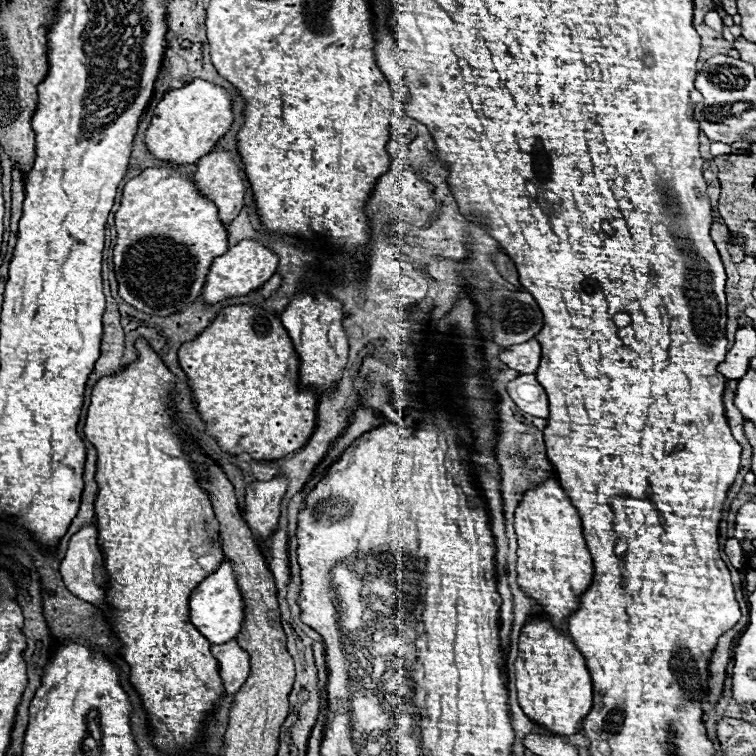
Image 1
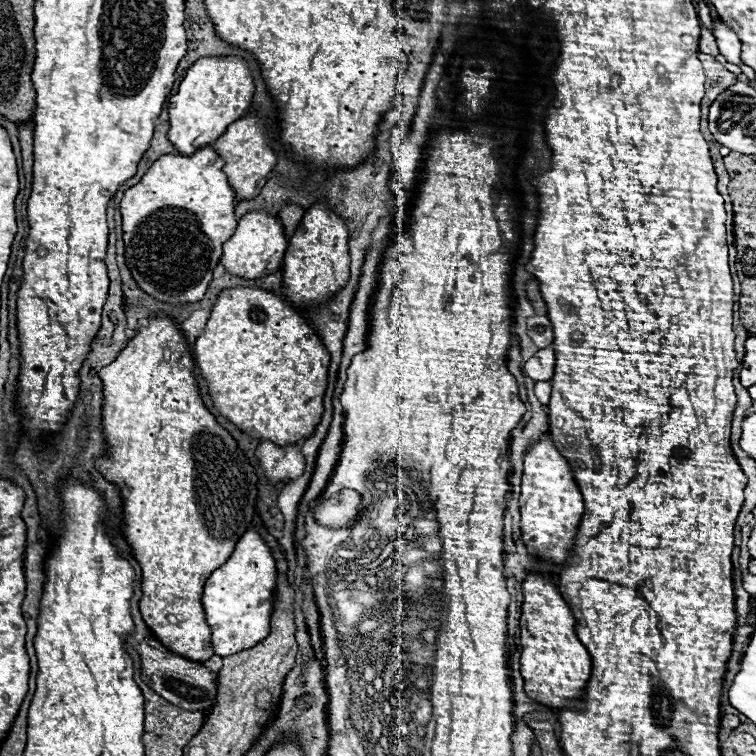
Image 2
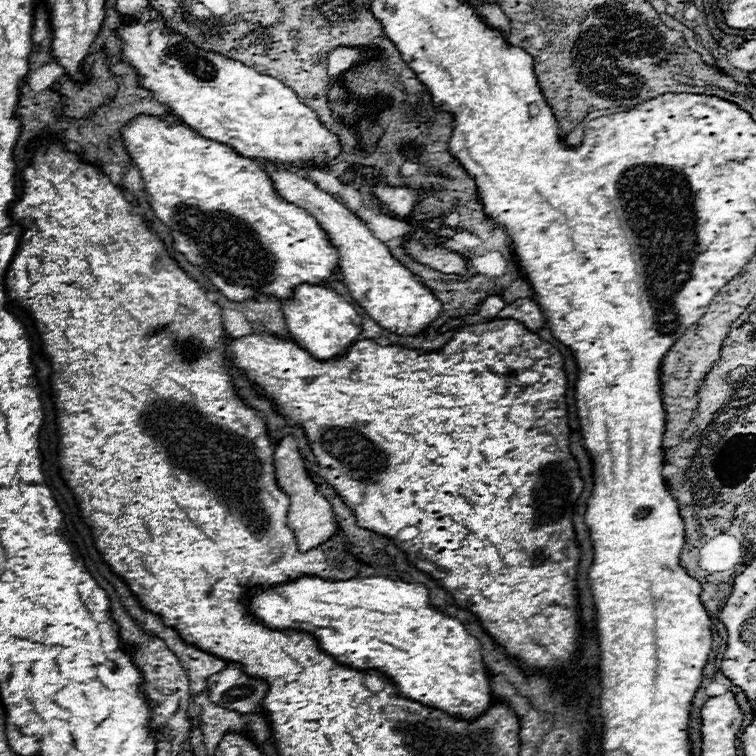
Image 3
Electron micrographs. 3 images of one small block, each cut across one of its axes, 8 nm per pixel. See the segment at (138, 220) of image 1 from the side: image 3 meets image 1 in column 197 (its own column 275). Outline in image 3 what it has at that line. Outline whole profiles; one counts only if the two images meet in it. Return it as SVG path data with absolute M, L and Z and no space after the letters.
M138 116L122 132L132 162L142 174L144 190L150 196L156 216L172 228L174 248L232 302L256 300L260 294L288 300L296 284L322 284L340 272L338 252L330 244L328 234L300 206L286 202L274 188L264 166L238 156L232 148L208 140L188 126L170 126L156 116Z

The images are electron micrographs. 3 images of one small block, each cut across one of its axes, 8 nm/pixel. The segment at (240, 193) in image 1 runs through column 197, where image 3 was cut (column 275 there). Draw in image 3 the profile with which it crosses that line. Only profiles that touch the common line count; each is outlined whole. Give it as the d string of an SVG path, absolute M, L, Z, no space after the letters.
M264 162L266 172L274 180L274 188L278 194L306 212L310 212L322 230L328 234L332 246L338 250L340 258L340 274L350 290L352 298L366 310L366 314L376 320L382 328L398 334L398 336L418 336L430 328L430 324L440 316L442 302L412 274L404 268L386 248L384 242L374 238L368 226L352 214L346 206L336 202L330 194L316 188L312 182L300 178L290 170L274 170L274 162Z

